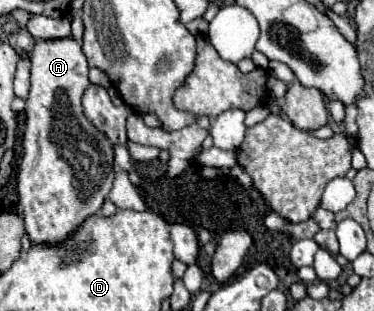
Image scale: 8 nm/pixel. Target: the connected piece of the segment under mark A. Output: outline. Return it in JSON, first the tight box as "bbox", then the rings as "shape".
{"bbox":[18,37,114,241],"shape":[[[70,37],[58,41],[36,41],[34,51],[30,53],[30,61],[32,87],[26,101],[24,155],[18,173],[18,197],[30,241],[62,241],[66,233],[72,233],[90,213],[96,213],[102,207],[114,181],[114,153],[112,143],[84,117],[80,107],[82,93],[90,85],[82,47]]]}

